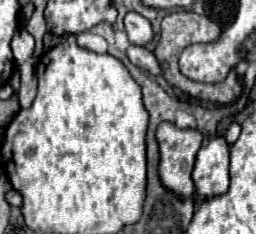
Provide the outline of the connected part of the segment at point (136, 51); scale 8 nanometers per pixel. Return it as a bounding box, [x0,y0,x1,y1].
[126,46,162,76]

